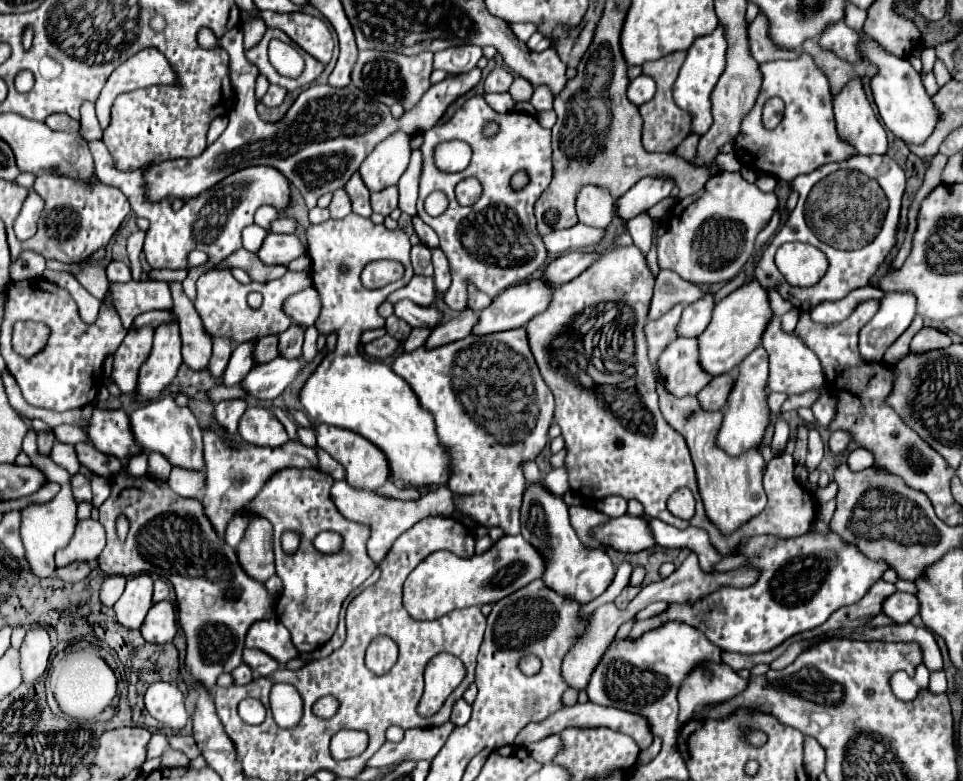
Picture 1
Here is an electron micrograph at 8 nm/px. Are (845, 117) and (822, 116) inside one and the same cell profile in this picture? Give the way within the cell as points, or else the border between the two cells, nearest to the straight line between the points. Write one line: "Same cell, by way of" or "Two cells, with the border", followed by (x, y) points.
Two cells, with the border (833, 95), (833, 113), (835, 116), (835, 123), (838, 134), (846, 142), (849, 142), (849, 145), (855, 147), (855, 149), (858, 151), (858, 154)

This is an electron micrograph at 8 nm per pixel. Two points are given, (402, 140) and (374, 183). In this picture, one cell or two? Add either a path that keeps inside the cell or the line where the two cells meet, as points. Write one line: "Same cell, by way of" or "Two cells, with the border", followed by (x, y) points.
Same cell, by way of (374, 172)

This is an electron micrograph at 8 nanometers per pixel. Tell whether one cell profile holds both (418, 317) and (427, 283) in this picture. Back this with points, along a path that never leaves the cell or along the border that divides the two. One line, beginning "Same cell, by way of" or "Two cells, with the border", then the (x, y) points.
Two cells, with the border (393, 305), (403, 299), (411, 300), (414, 304), (423, 307), (433, 305)

